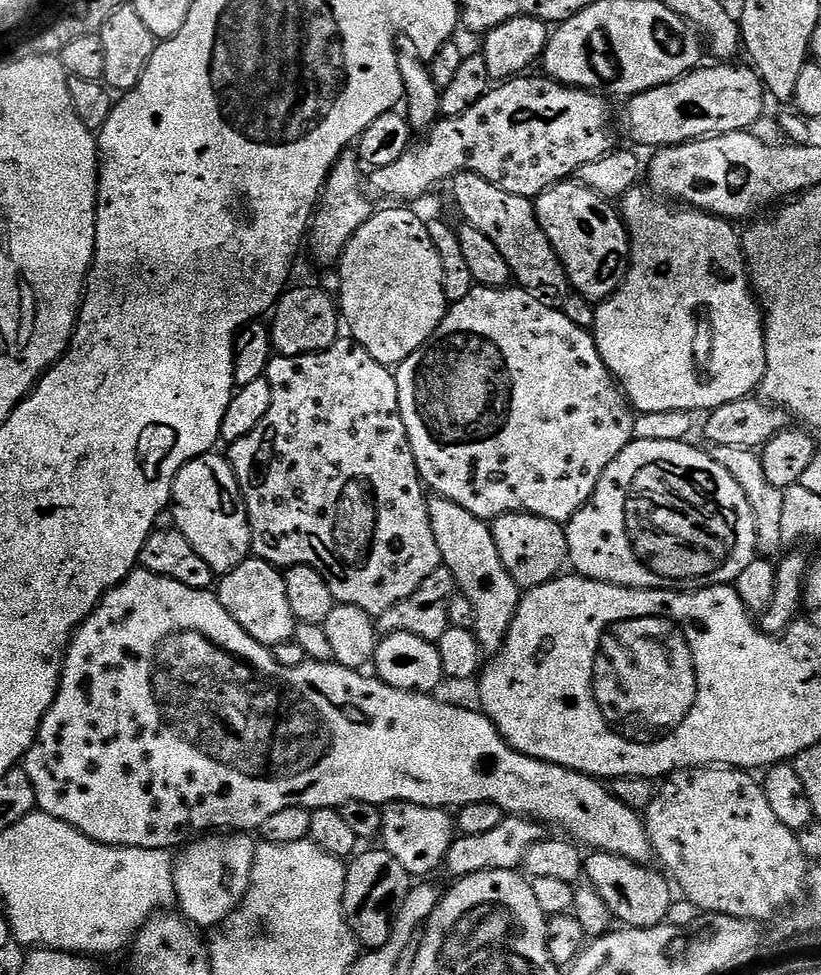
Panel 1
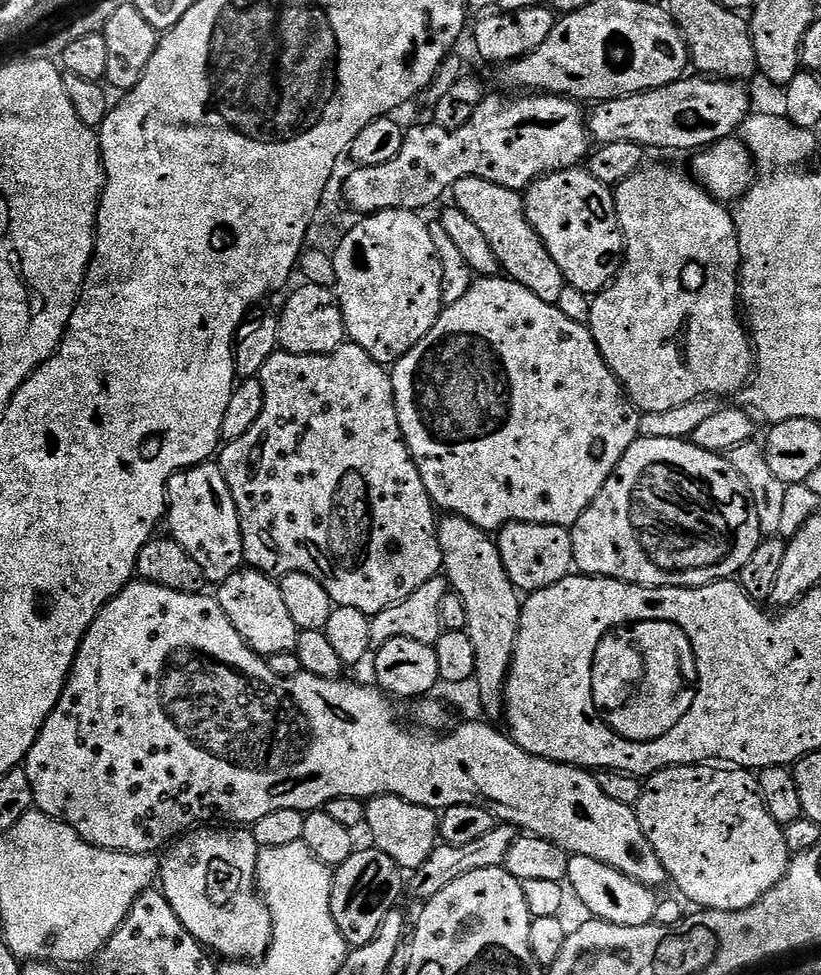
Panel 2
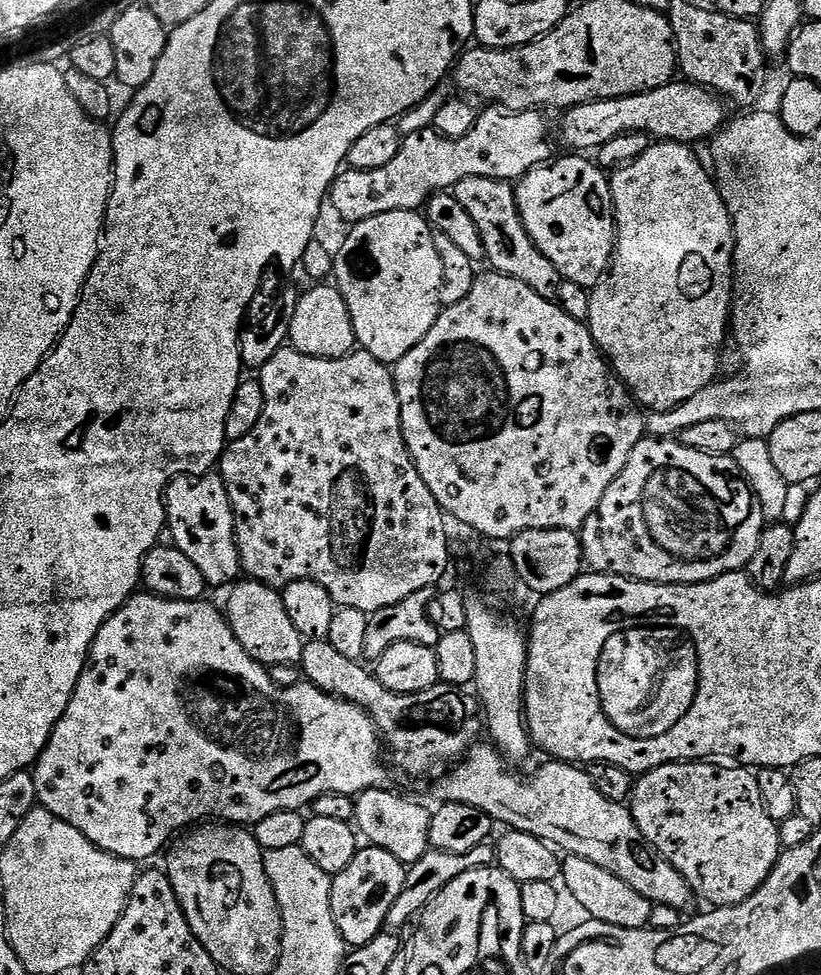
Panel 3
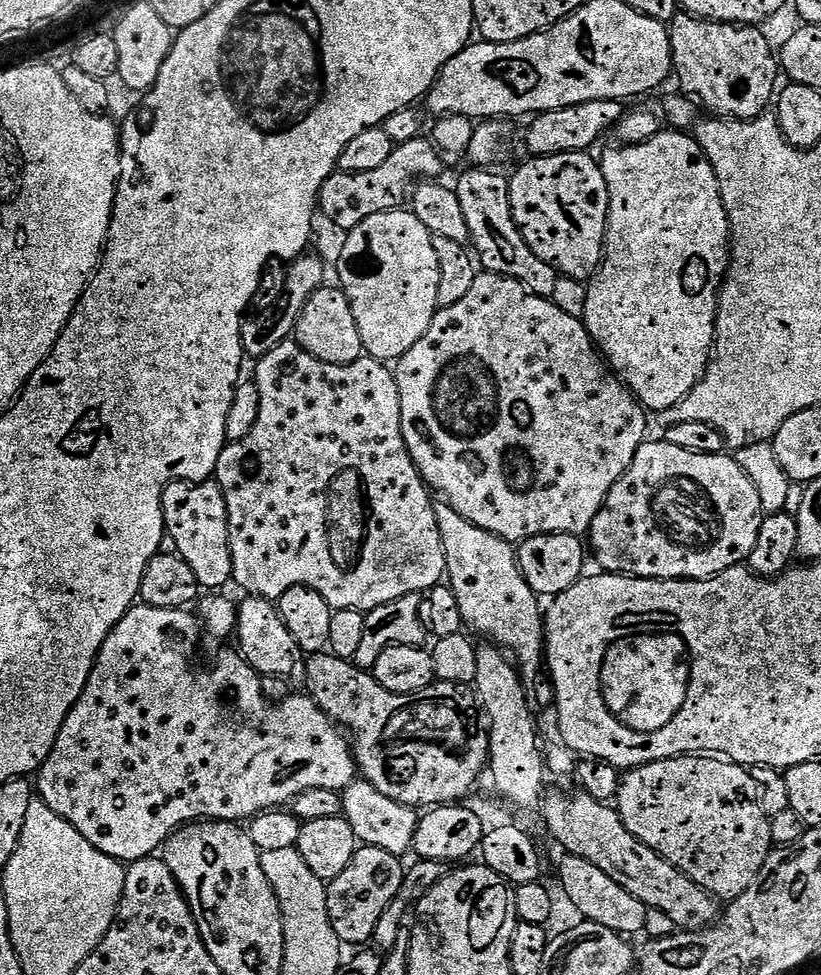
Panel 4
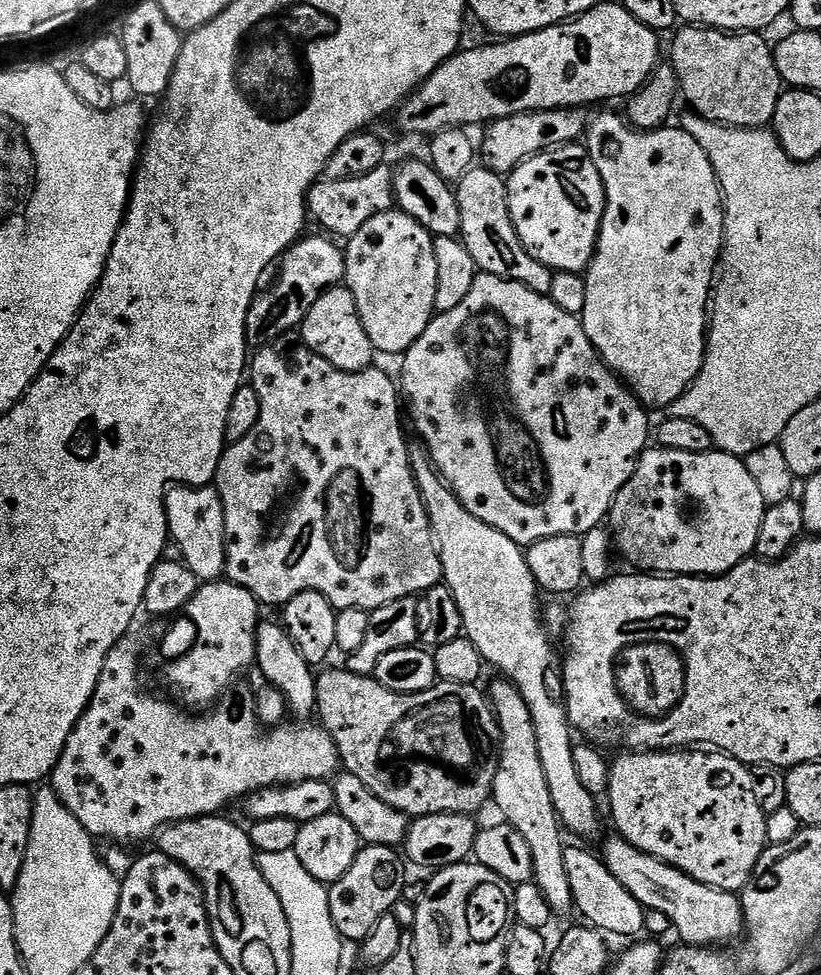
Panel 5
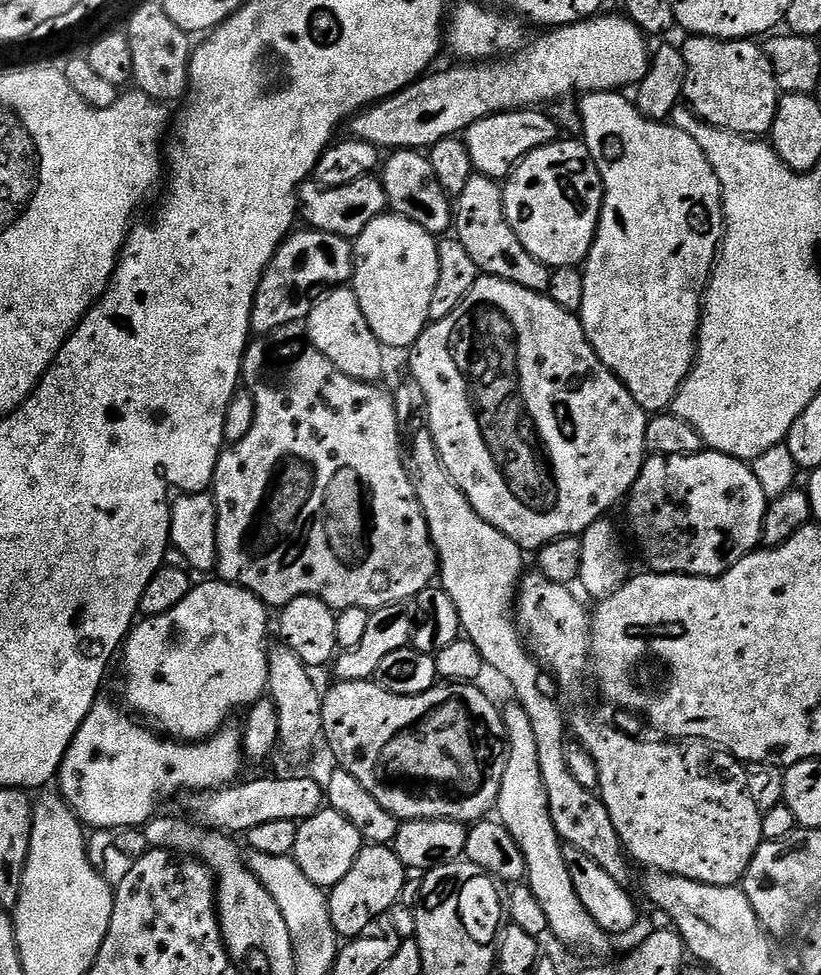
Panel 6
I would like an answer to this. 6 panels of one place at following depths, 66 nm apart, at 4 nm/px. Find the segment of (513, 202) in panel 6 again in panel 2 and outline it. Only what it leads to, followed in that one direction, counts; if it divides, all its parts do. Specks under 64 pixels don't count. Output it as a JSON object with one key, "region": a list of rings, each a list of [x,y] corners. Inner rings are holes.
{"region":[[[577,166],[541,176],[527,188],[523,197],[528,221],[542,238],[546,250],[550,250],[550,258],[558,262],[558,270],[562,270],[567,287],[589,294],[603,292],[616,279],[624,265],[624,231],[620,228],[613,189],[598,182],[598,178],[594,178],[594,174],[590,174],[587,167]]]}

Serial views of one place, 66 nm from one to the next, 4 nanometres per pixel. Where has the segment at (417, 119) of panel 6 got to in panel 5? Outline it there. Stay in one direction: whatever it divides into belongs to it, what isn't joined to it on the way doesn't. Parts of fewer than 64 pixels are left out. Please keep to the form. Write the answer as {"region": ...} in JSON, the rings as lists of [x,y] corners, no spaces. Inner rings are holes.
{"region":[[[598,2],[589,12],[546,30],[504,38],[492,42],[496,44],[484,44],[481,48],[465,47],[442,62],[442,66],[438,66],[438,70],[434,70],[434,74],[430,74],[430,78],[426,78],[400,105],[400,128],[404,132],[428,138],[447,128],[464,128],[468,124],[487,126],[494,120],[517,116],[523,112],[584,108],[588,104],[600,104],[603,100],[623,101],[633,96],[650,79],[657,64],[661,63],[660,40],[658,33],[642,26],[634,14],[624,9],[623,3]]]}

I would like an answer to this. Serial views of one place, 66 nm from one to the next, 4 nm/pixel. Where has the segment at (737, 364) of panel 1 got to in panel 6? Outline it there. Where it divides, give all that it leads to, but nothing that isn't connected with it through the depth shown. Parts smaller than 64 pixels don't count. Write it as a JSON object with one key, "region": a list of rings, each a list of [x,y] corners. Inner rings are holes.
{"region":[[[623,91],[615,92],[586,92],[579,97],[580,124],[584,127],[582,143],[590,150],[594,162],[600,171],[604,183],[604,205],[600,211],[600,221],[596,227],[596,237],[592,249],[588,252],[588,259],[582,265],[584,285],[582,286],[582,306],[578,313],[580,325],[584,328],[586,338],[598,358],[614,373],[618,379],[630,390],[634,402],[642,406],[649,414],[660,414],[671,409],[676,401],[678,390],[684,384],[684,379],[692,373],[692,365],[696,363],[696,342],[700,330],[700,310],[704,303],[704,289],[708,287],[708,280],[712,277],[712,266],[716,263],[720,245],[724,239],[724,199],[718,182],[718,174],[714,174],[714,166],[702,154],[702,146],[690,138],[681,128],[671,122],[647,120],[636,108],[631,99],[628,100]]]}

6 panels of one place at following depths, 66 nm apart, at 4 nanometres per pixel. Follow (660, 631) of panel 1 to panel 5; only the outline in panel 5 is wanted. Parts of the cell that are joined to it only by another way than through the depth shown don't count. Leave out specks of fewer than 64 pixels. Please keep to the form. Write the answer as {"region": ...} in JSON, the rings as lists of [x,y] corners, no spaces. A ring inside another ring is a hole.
{"region":[[[633,644],[621,652],[616,663],[616,685],[634,712],[658,718],[681,700],[685,690],[684,659],[668,644]]]}

